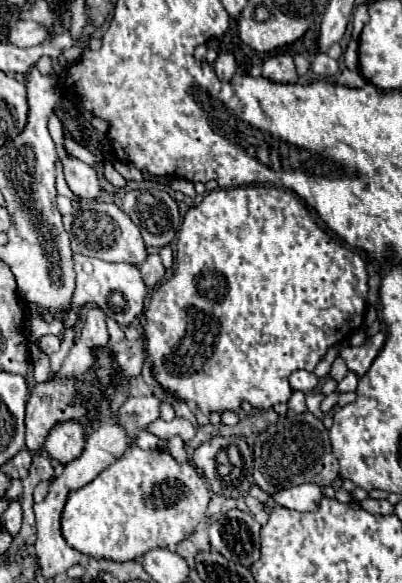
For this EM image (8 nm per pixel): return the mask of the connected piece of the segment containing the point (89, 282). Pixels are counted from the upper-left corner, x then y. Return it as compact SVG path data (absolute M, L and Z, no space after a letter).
M74 255L74 271L76 271L76 291L74 291L72 305L64 311L58 311L56 319L66 319L72 307L86 305L86 303L102 307L102 311L106 311L106 315L120 325L130 325L142 313L144 297L148 289L142 281L138 267L134 267L132 263L106 263L94 257Z

